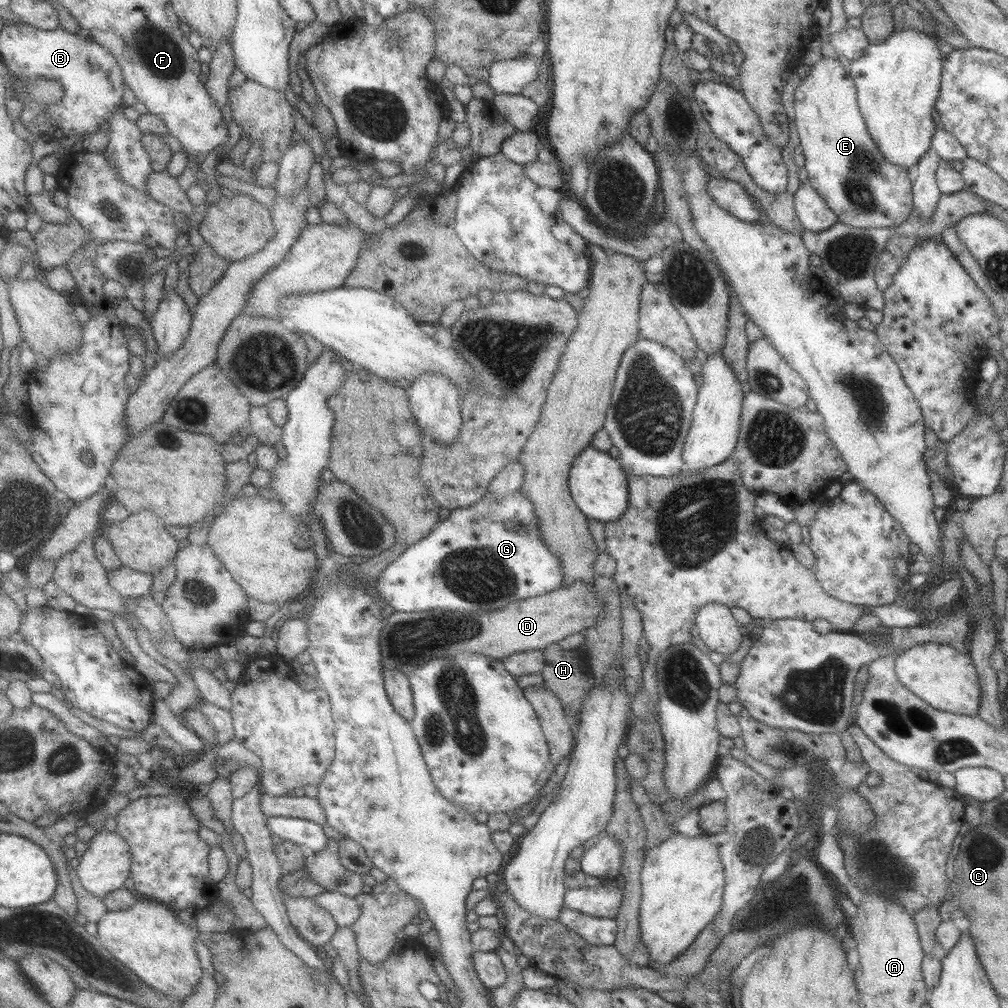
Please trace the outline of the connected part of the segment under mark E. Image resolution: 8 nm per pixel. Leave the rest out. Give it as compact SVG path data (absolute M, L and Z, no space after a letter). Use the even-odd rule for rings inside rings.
M821 57L810 69L807 74L804 74L799 82L799 85L795 88L794 91L794 101L793 101L793 110L794 110L794 123L796 130L798 132L799 142L801 148L803 148L803 155L805 156L805 172L807 173L806 182L813 188L813 191L822 198L825 202L829 211L835 214L837 221L839 223L849 225L849 227L855 228L891 228L891 226L899 226L901 222L907 220L907 216L911 214L913 210L912 206L912 185L907 178L907 171L893 165L885 159L883 155L879 153L877 145L873 143L873 138L868 133L867 127L865 126L863 117L861 116L860 110L858 109L858 104L856 101L856 88L854 87L853 81L851 80L850 74L847 69L845 69L837 59L831 59L829 57Z

